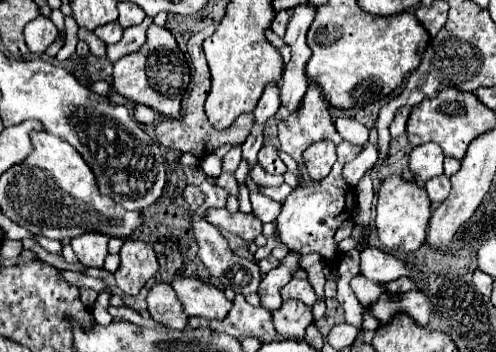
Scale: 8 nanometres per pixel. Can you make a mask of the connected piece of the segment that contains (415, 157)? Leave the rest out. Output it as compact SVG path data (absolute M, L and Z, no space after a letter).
M420 144L410 152L410 170L416 174L416 182L426 182L434 176L440 176L444 172L442 168L444 154L438 144Z

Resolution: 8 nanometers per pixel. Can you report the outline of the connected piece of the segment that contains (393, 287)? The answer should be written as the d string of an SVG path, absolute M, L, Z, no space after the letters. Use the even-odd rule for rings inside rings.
M401 277L398 280L384 283L386 291L389 293L407 292L418 290L418 287L407 277Z

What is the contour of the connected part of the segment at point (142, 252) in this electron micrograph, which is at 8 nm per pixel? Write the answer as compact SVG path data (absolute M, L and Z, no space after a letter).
M126 240L120 248L120 268L116 270L116 286L124 294L136 296L146 280L158 270L158 260L150 244L140 240Z

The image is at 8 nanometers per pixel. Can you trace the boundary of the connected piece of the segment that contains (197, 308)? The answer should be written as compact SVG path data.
M176 278L172 282L176 296L182 300L188 316L204 316L204 318L226 318L232 302L212 284L206 284L196 278Z

